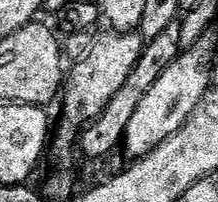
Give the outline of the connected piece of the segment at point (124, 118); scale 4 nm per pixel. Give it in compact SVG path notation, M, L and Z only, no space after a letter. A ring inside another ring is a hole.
M179 21L169 25L169 29L163 30L157 37L146 40L142 57L137 61L133 73L129 73L125 85L117 89L117 97L113 97L113 101L105 105L105 111L101 113L101 117L88 123L81 132L81 148L83 147L84 153L89 158L103 159L115 146L118 148L122 144L123 138L127 136L129 121L133 113L137 113L137 105L141 105L145 93L149 93L149 89L153 89L153 85L157 82L157 77L161 77L161 73L165 73L165 69L169 69L169 65L173 65L175 58L184 50L181 45L181 22Z

